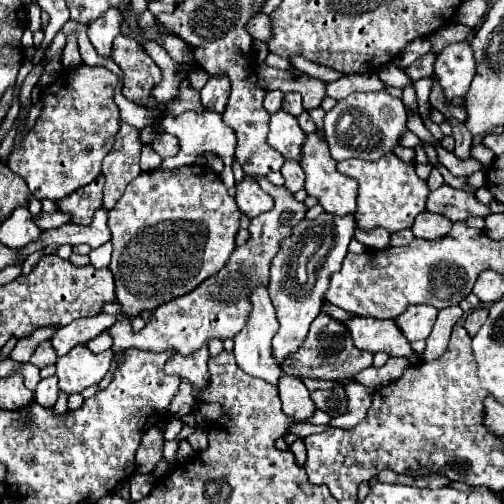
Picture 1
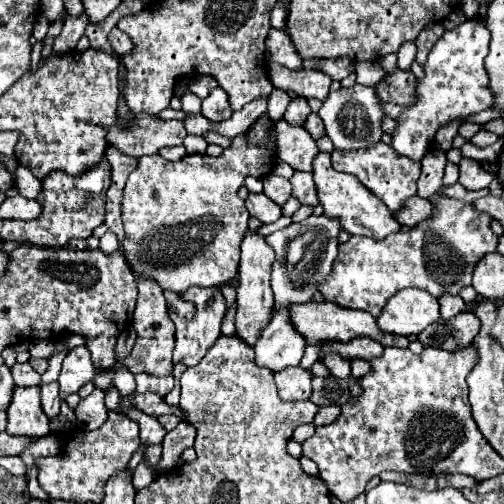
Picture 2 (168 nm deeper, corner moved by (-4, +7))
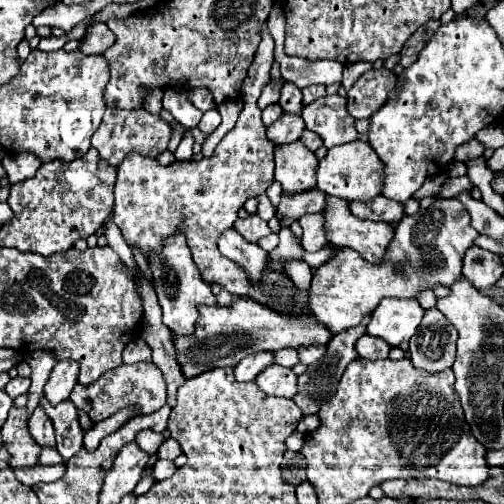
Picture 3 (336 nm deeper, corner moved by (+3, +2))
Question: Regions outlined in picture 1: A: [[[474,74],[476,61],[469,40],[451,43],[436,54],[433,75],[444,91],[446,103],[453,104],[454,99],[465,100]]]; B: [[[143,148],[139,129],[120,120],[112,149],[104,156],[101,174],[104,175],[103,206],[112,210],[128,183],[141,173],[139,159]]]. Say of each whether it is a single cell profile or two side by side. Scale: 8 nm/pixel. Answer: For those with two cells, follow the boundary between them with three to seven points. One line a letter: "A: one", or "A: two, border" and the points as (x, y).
A: one
B: one

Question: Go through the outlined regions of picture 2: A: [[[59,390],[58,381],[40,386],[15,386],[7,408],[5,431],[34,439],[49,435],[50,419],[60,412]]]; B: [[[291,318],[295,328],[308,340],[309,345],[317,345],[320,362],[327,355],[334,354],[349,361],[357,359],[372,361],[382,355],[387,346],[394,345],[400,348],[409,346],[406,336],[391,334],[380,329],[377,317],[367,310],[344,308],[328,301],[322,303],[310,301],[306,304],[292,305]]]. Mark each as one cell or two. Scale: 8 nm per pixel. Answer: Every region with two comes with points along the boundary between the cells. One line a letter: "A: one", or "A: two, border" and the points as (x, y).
A: two, border (40, 386), (41, 408), (49, 419)
B: two, border (316, 344), (326, 339), (347, 341), (355, 337), (366, 336), (374, 339), (384, 347)

